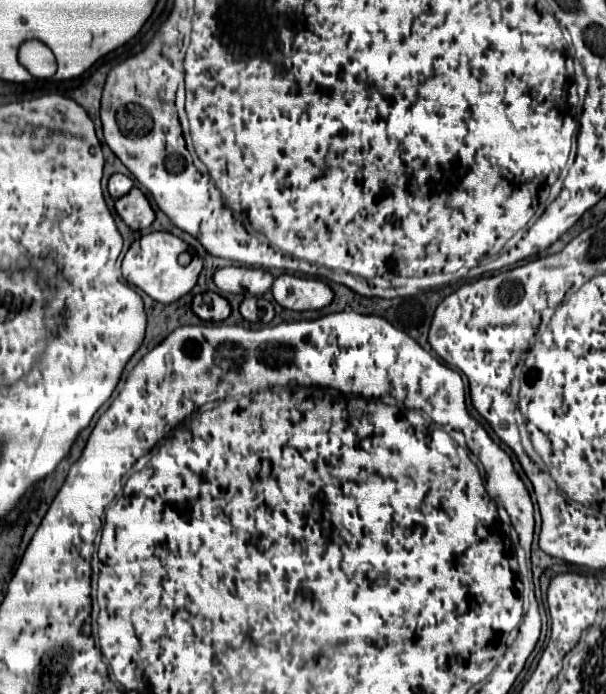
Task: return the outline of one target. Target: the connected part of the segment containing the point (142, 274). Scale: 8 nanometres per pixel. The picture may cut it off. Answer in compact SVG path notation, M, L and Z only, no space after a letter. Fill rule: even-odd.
M150 232L138 240L132 242L128 248L124 260L122 260L122 276L128 284L134 284L142 292L146 292L152 300L162 304L172 304L178 298L186 296L198 280L198 274L202 270L202 260L194 254L188 266L178 264L178 256L182 252L188 252L188 244L180 240L178 236L170 232Z

